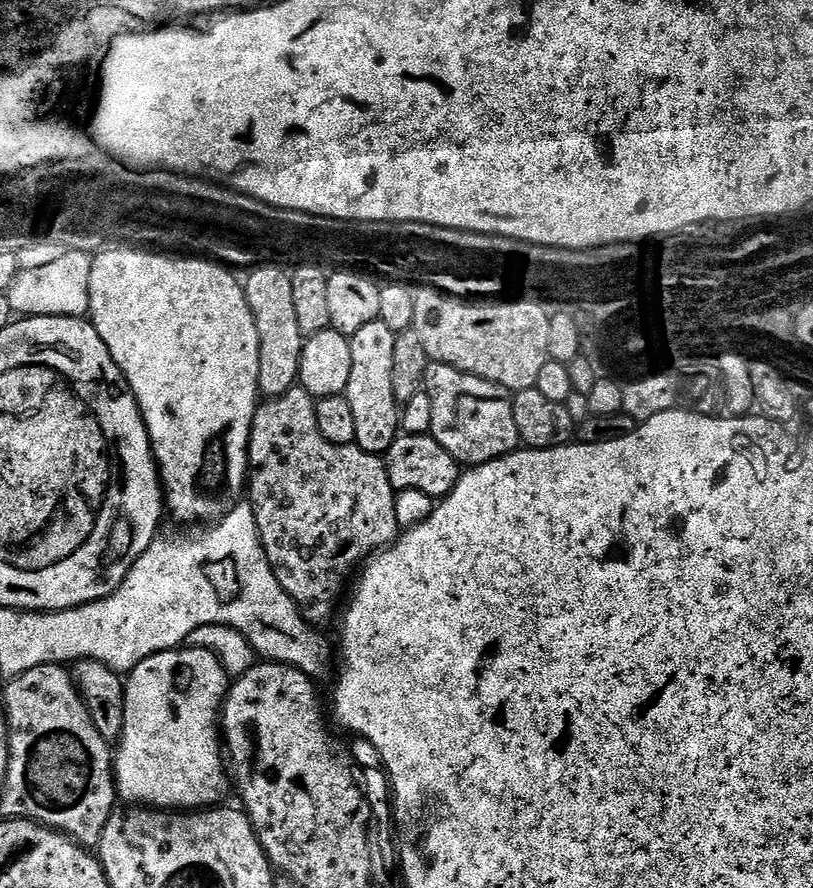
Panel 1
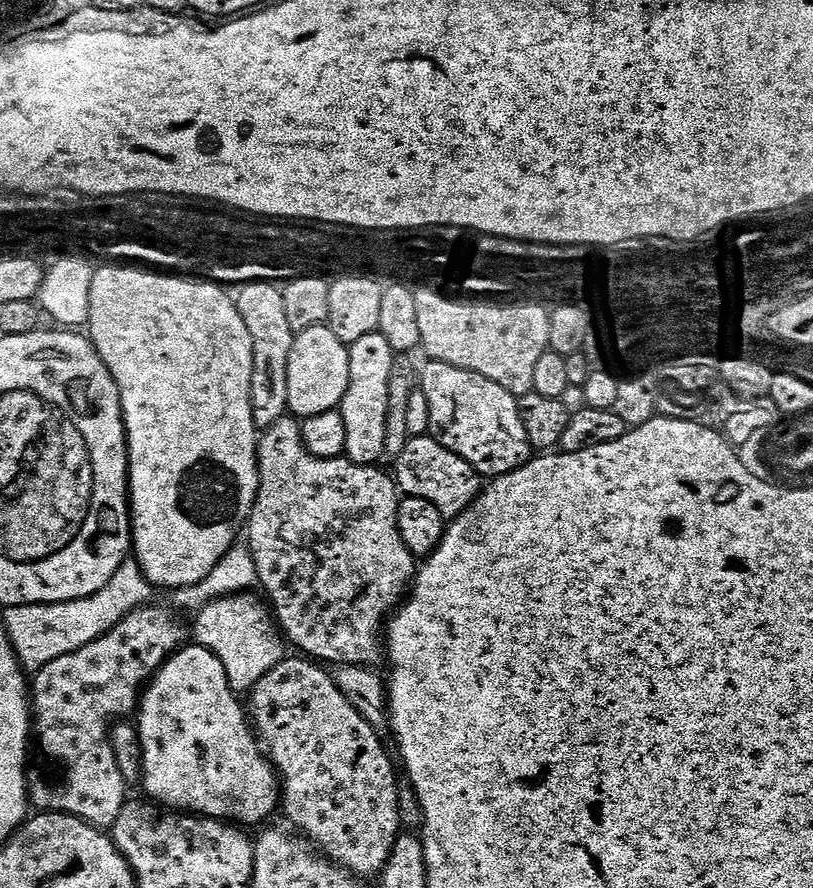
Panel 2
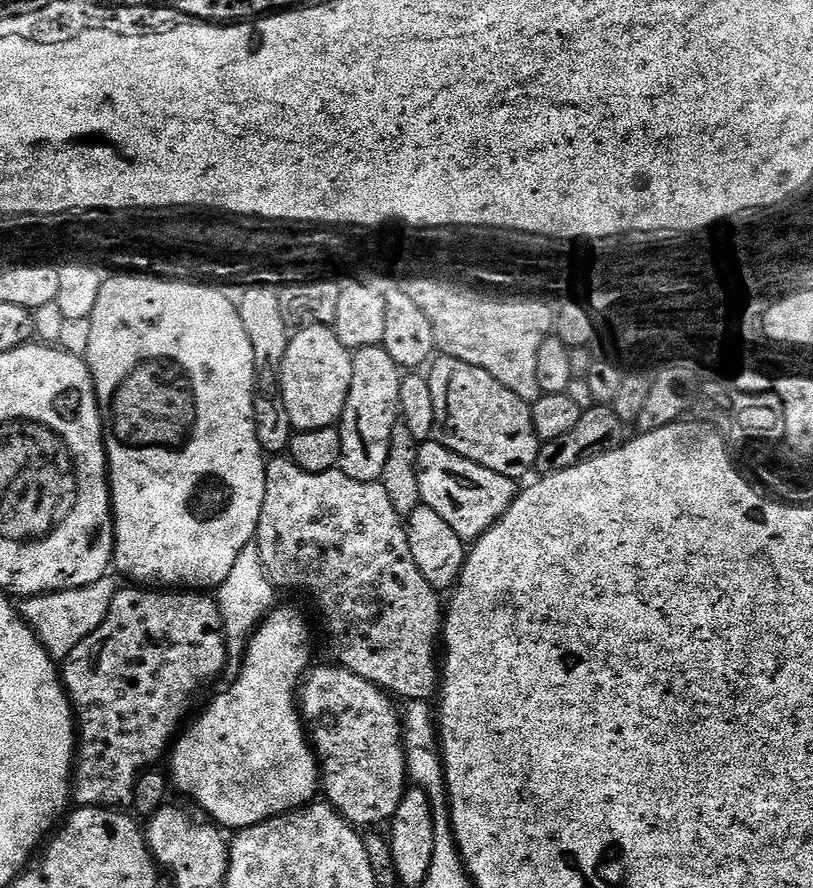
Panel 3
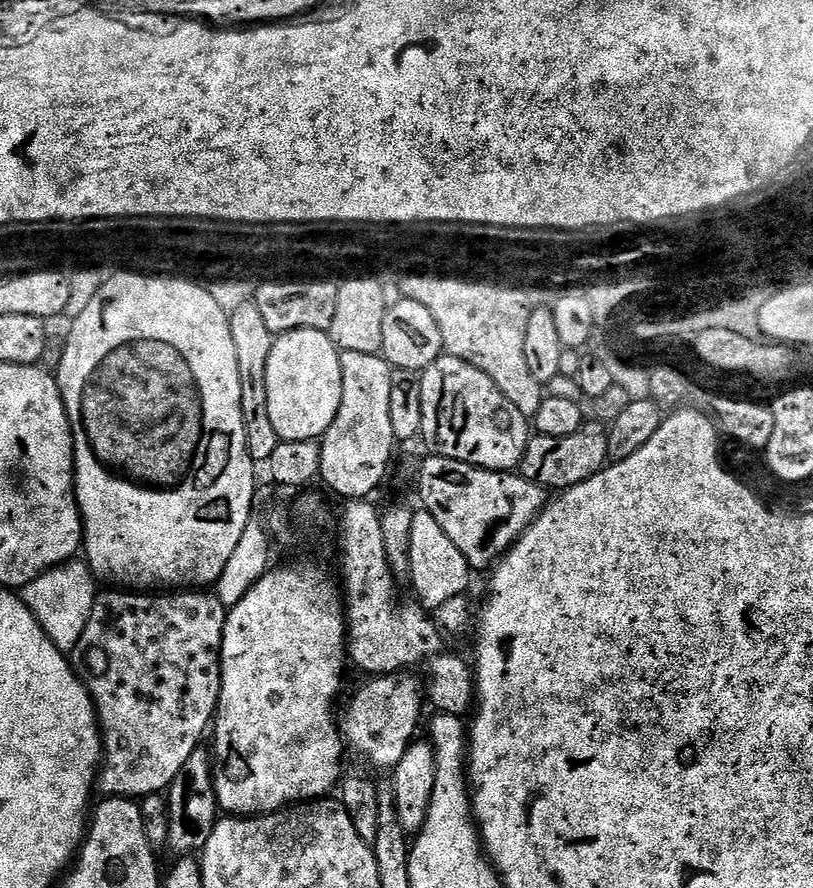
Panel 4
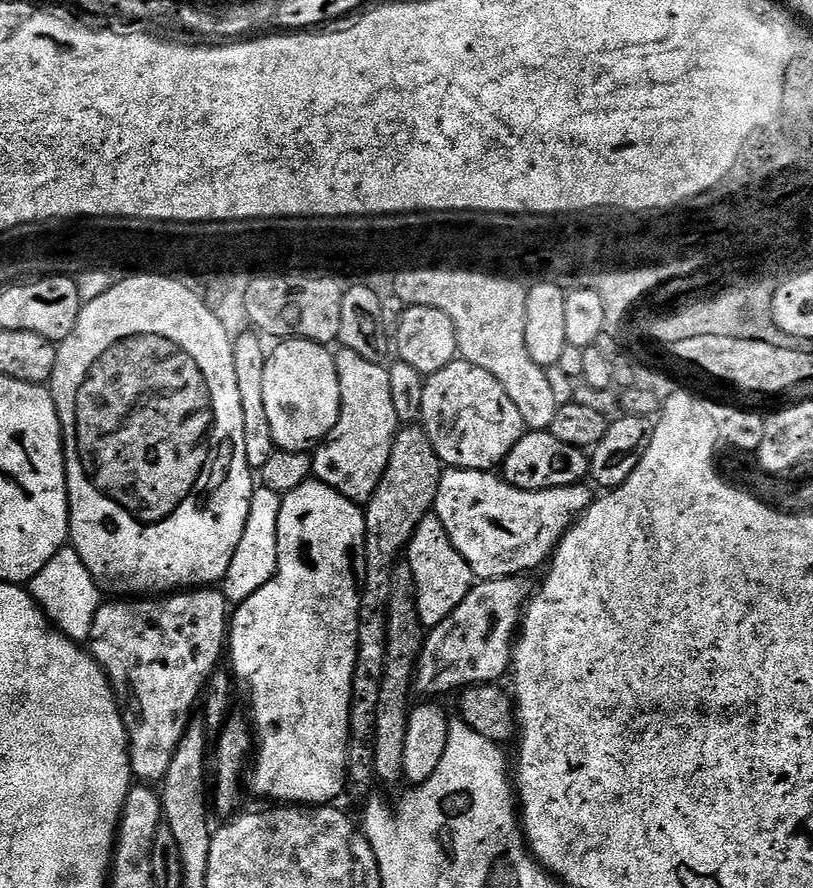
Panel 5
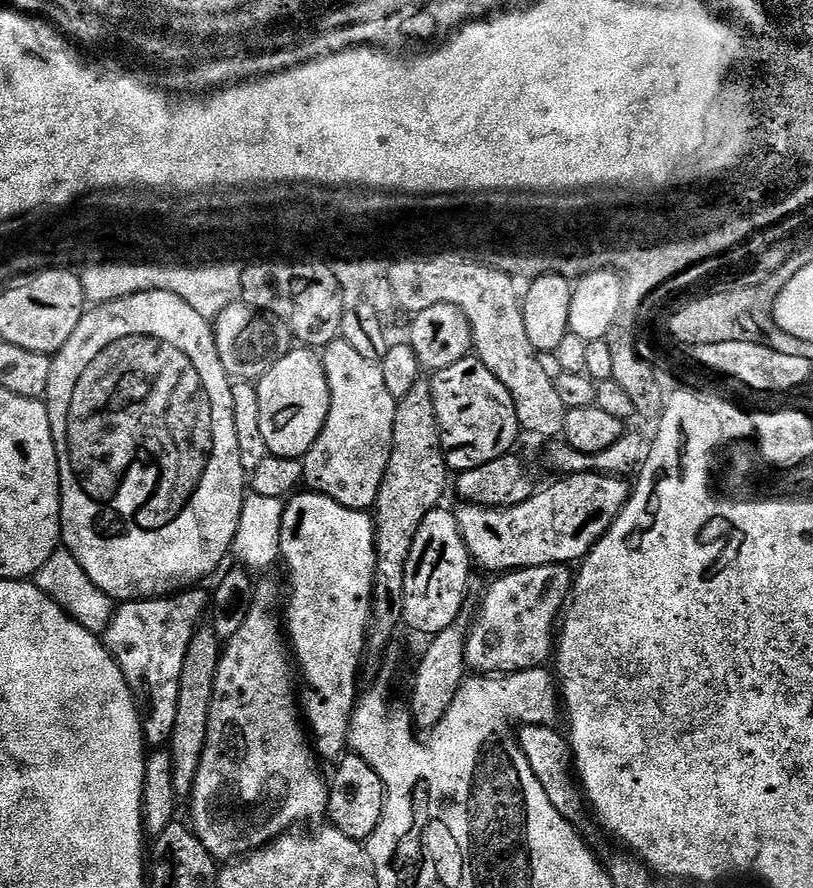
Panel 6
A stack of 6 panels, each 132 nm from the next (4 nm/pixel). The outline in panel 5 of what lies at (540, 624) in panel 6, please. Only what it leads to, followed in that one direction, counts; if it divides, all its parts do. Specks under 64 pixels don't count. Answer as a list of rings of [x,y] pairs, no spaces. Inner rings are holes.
[[[507,576],[501,580],[482,580],[473,583],[472,589],[462,598],[462,602],[436,628],[424,637],[420,660],[416,664],[414,688],[417,693],[425,692],[425,697],[440,698],[447,692],[455,693],[469,684],[495,684],[509,675],[512,666],[512,649],[520,630],[520,621],[530,599],[527,579]]]

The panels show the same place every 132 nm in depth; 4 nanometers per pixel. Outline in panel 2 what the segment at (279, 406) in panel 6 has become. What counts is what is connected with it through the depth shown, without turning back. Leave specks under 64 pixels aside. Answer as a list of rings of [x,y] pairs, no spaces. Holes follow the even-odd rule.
[[[327,326],[306,328],[295,333],[286,370],[288,412],[303,418],[339,409],[350,386],[349,345],[343,344]]]

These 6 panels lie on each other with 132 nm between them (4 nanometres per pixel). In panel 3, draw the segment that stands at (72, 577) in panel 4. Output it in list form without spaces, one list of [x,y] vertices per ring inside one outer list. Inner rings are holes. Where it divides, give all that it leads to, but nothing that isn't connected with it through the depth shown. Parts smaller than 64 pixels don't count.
[[[106,575],[98,582],[90,582],[90,586],[45,592],[43,596],[30,596],[19,601],[19,616],[28,624],[53,661],[63,662],[72,653],[74,646],[81,644],[87,636],[94,634],[94,630],[98,630],[98,626],[102,626],[110,610],[110,602],[118,590],[118,584],[112,579],[111,575]]]

